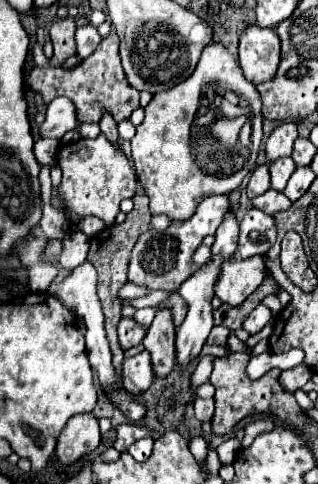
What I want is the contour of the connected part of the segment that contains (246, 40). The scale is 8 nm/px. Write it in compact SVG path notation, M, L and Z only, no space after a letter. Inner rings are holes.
M251 25L239 37L241 71L253 85L273 79L279 59L281 43L273 29Z

